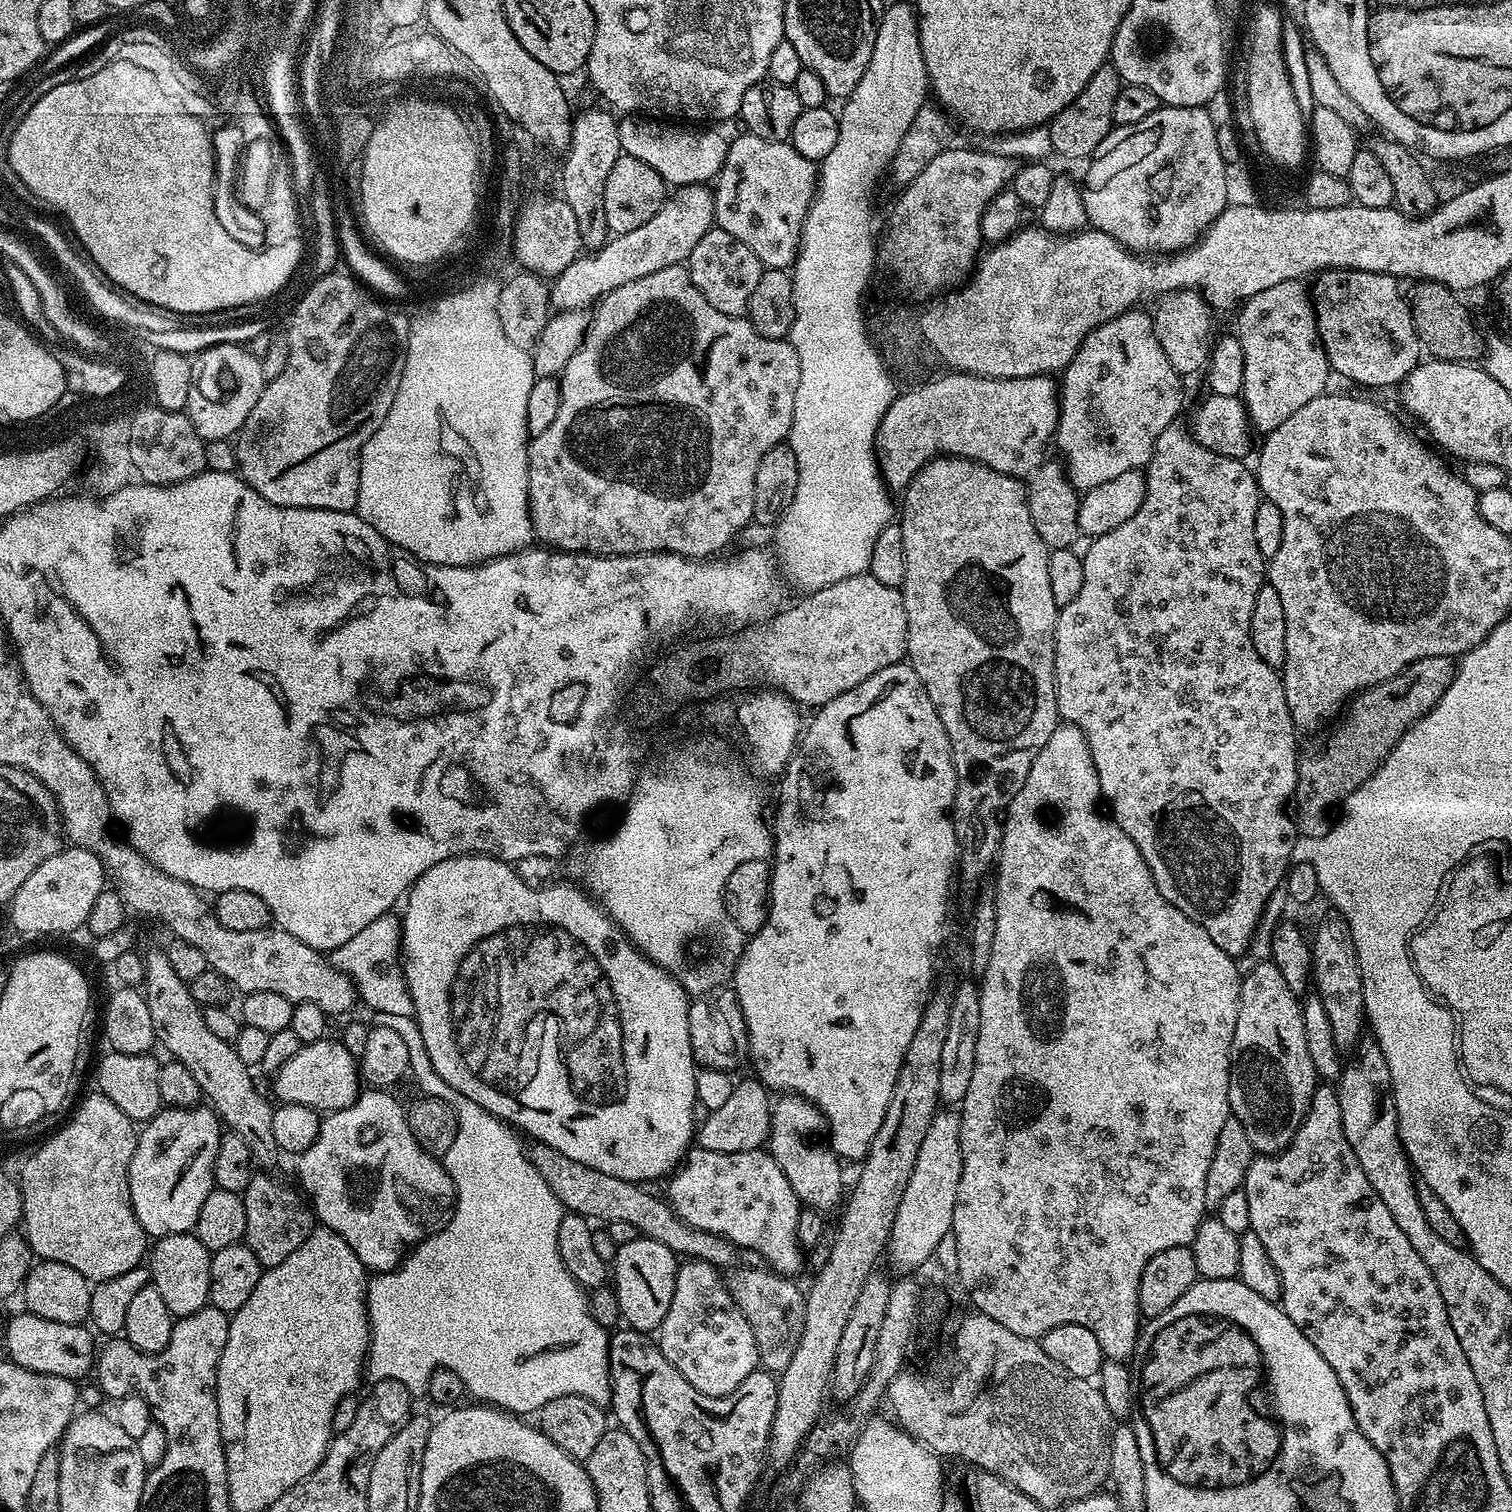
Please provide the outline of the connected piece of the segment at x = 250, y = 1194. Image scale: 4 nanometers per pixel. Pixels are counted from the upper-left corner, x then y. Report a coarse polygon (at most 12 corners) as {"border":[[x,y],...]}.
{"border":[[253,1174],[244,1240],[261,1269],[294,1254],[314,1227],[295,1187]]}

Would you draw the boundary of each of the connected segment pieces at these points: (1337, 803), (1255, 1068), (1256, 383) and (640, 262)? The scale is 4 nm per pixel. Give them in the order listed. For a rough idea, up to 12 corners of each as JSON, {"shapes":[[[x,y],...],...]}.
{"shapes":[[[1422,658],[1351,697],[1299,757],[1290,815],[1330,834],[1358,790],[1454,682]],[[1271,962],[1240,981],[1231,1115],[1288,1148],[1318,1077],[1302,1000]],[[1305,281],[1239,305],[1242,399],[1257,433],[1325,395]],[[708,184],[673,187],[650,222],[581,254],[551,307],[588,308],[684,264],[714,227]]]}

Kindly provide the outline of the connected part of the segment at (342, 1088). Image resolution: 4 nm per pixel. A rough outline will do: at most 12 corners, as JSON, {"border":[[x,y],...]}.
{"border":[[339,1040],[300,1047],[274,1074],[277,1101],[321,1113],[362,1091]]}

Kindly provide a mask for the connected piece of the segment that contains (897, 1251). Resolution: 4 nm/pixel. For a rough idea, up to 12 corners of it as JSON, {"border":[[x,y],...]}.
{"border":[[940,1110],[898,1202],[887,1255],[901,1273],[951,1233],[960,1114]]}

